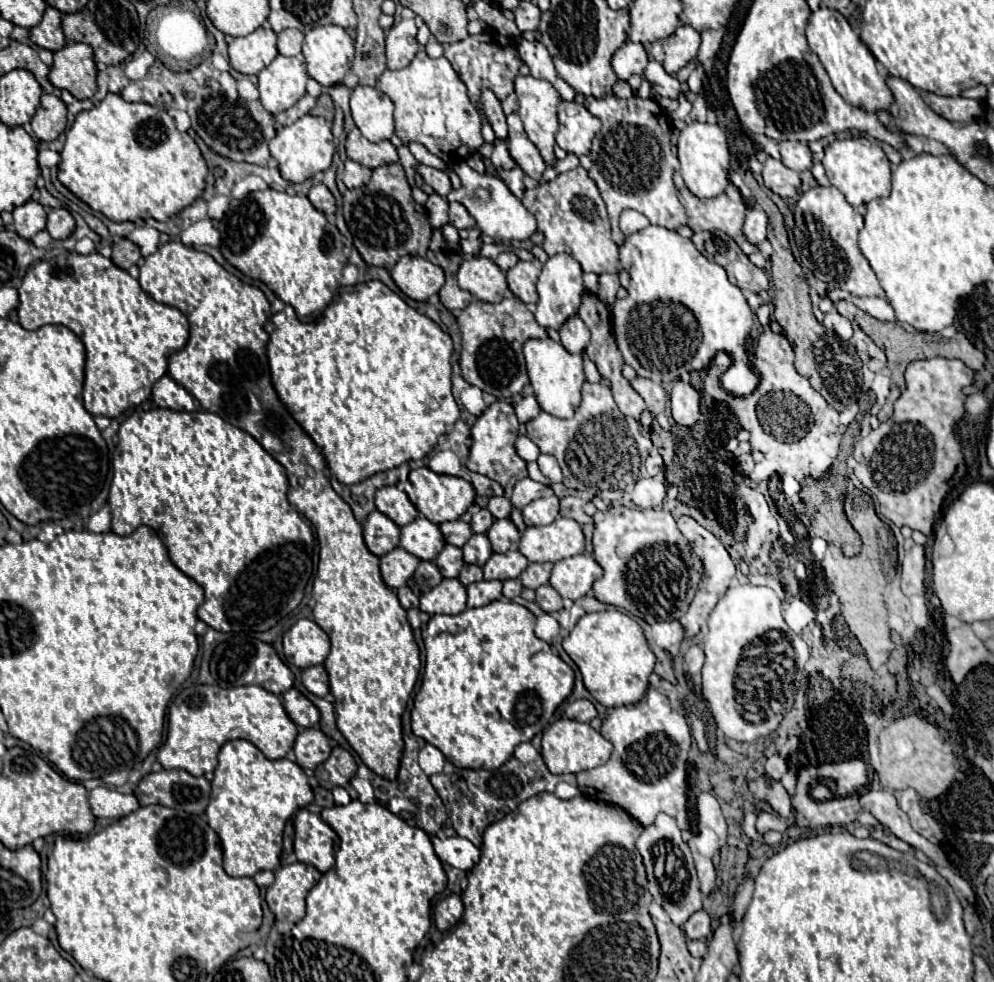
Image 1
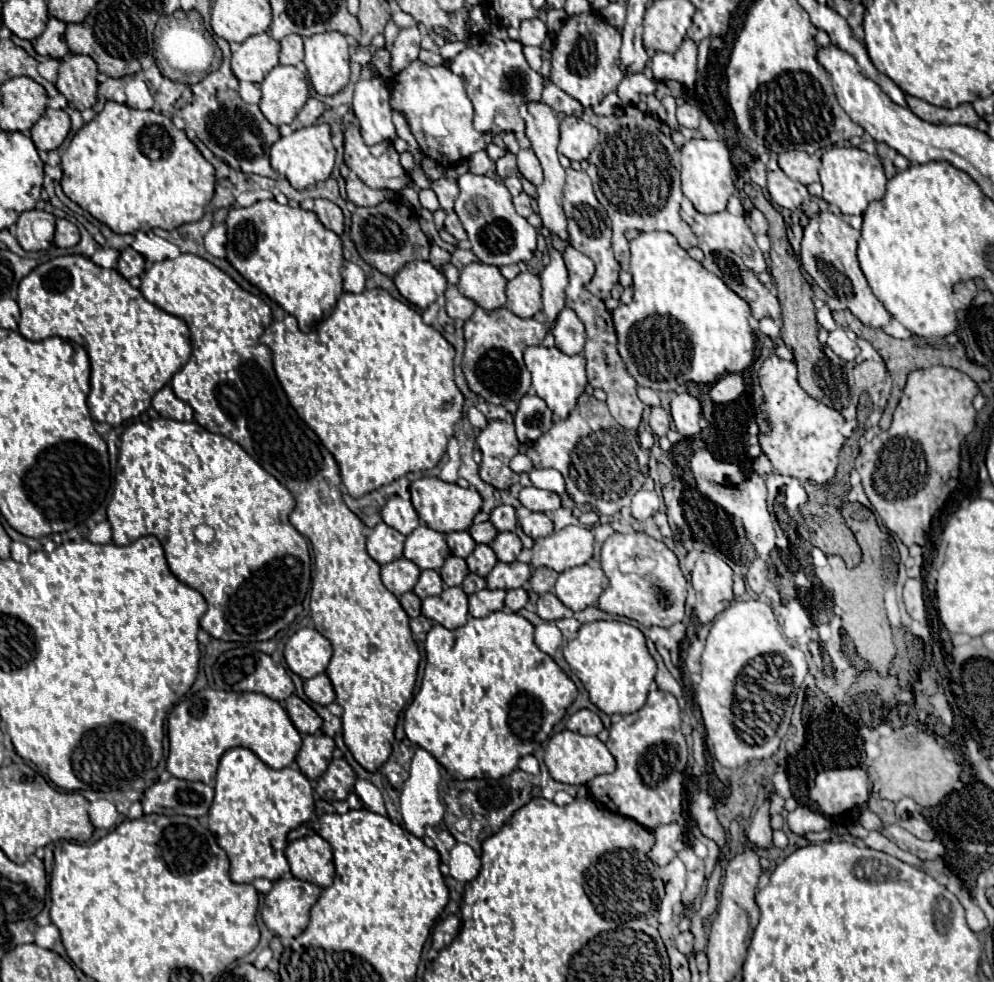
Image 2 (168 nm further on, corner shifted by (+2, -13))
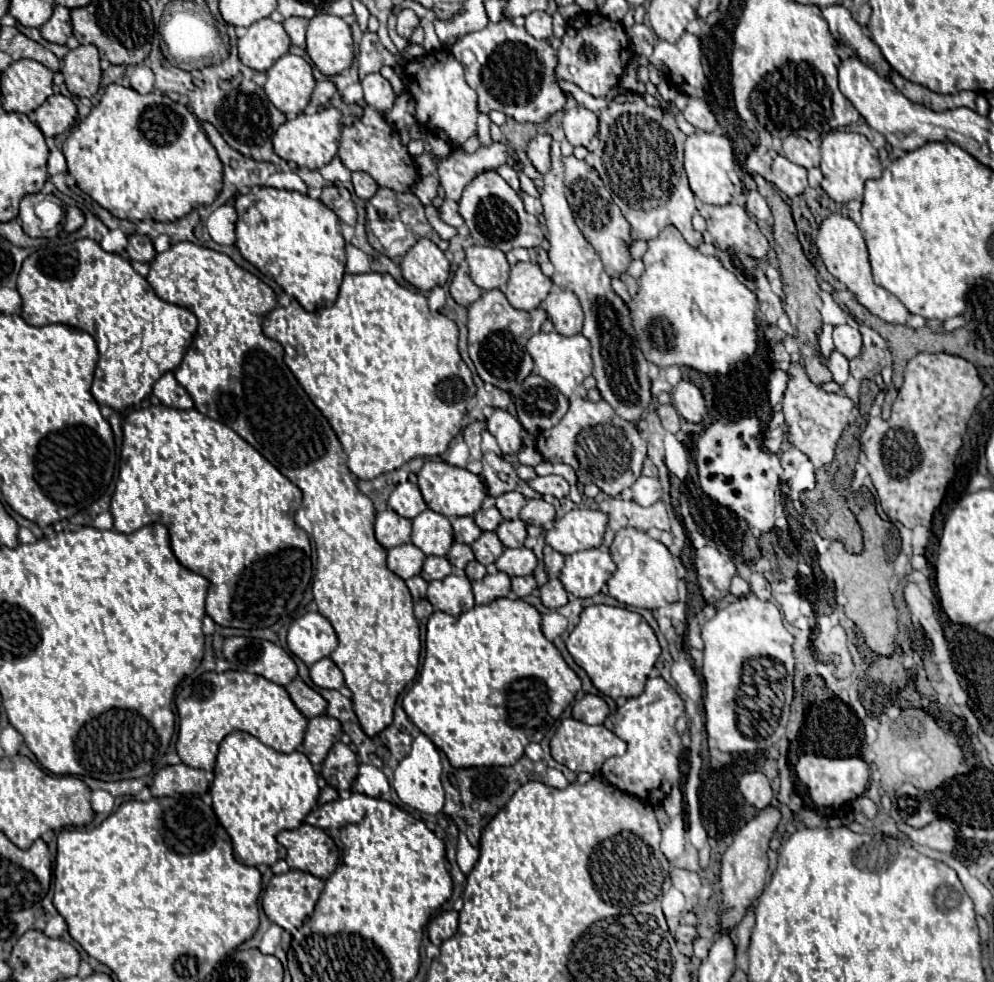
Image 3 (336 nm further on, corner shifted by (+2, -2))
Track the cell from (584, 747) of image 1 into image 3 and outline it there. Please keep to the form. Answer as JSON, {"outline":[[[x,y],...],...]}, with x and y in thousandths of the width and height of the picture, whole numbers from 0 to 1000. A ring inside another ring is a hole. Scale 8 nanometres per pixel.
{"outline":[[[576,730],[566,732],[564,740],[560,742],[560,746],[554,753],[554,769],[556,769],[556,773],[560,777],[572,781],[578,787],[585,787],[585,785],[601,787],[601,785],[605,785],[605,779],[613,771],[627,769],[629,761],[631,759],[621,748],[617,748],[613,742],[609,742],[609,738],[591,738],[591,736],[585,736],[580,732],[576,732]]]}

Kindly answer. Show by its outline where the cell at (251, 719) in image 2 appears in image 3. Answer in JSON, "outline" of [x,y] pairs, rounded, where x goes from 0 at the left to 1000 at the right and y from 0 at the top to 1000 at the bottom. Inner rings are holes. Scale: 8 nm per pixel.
{"outline":[[[210,683],[202,687],[194,698],[188,698],[176,710],[176,720],[180,728],[180,748],[178,748],[178,769],[190,781],[214,785],[218,761],[226,748],[240,742],[253,746],[269,761],[281,767],[295,767],[301,763],[309,732],[291,712],[291,706],[263,687],[242,685],[242,683]]]}

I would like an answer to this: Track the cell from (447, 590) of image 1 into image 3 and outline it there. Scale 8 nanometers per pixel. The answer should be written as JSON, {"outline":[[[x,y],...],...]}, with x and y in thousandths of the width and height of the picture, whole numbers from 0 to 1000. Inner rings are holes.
{"outline":[[[454,584],[444,592],[434,592],[430,600],[430,612],[450,626],[464,626],[476,620],[474,592],[468,586]]]}

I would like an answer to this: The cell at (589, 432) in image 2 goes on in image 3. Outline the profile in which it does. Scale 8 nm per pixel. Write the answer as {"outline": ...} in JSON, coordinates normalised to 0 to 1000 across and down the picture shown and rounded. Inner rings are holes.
{"outline":[[[576,404],[568,425],[558,435],[542,443],[540,459],[552,471],[574,474],[582,484],[582,492],[597,492],[609,504],[621,506],[645,484],[645,476],[651,465],[651,451],[637,435],[637,431],[625,427],[613,410],[599,410],[591,404]]]}

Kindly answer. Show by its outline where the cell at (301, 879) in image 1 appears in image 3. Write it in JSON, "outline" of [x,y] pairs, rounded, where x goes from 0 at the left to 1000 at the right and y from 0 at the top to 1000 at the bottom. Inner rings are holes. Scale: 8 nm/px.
{"outline":[[[289,887],[277,891],[265,907],[263,922],[271,938],[285,946],[303,944],[305,936],[315,930],[315,924],[325,907],[325,897],[307,887]]]}

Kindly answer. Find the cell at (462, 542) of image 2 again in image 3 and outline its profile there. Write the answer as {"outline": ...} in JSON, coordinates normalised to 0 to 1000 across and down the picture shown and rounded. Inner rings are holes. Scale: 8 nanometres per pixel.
{"outline":[[[456,526],[454,535],[456,535],[456,543],[458,543],[460,553],[474,555],[484,545],[484,539],[480,539],[480,535],[474,526]]]}

